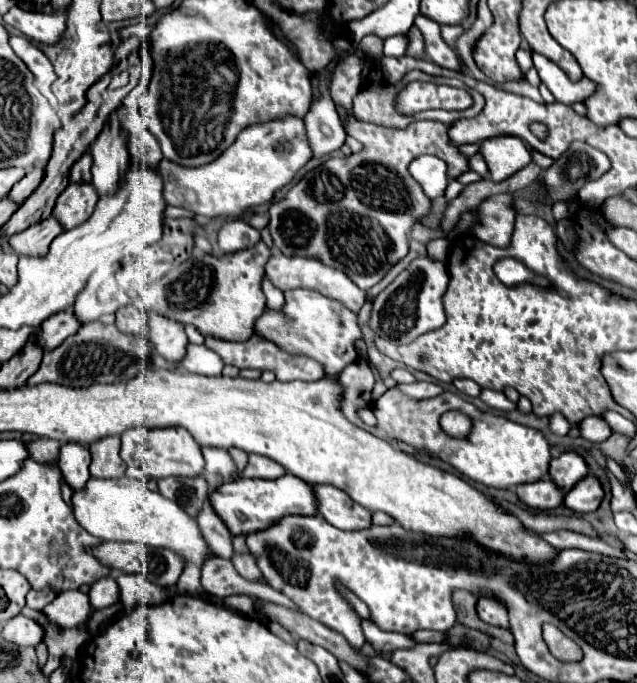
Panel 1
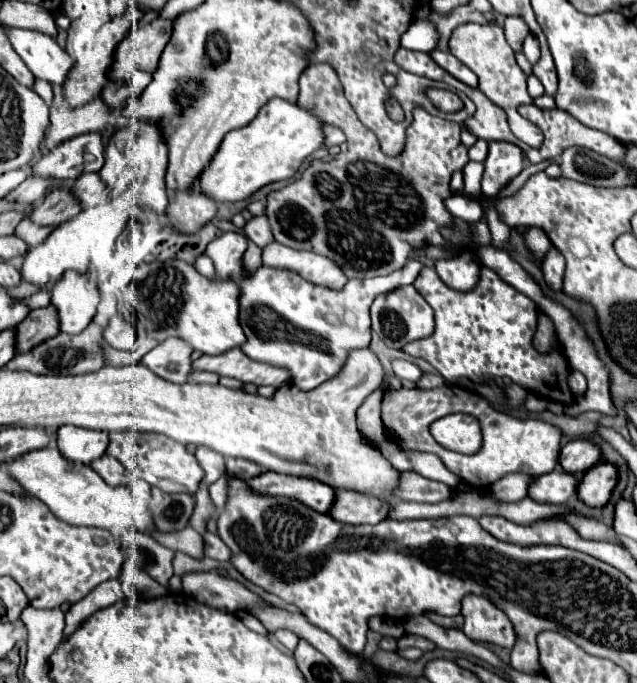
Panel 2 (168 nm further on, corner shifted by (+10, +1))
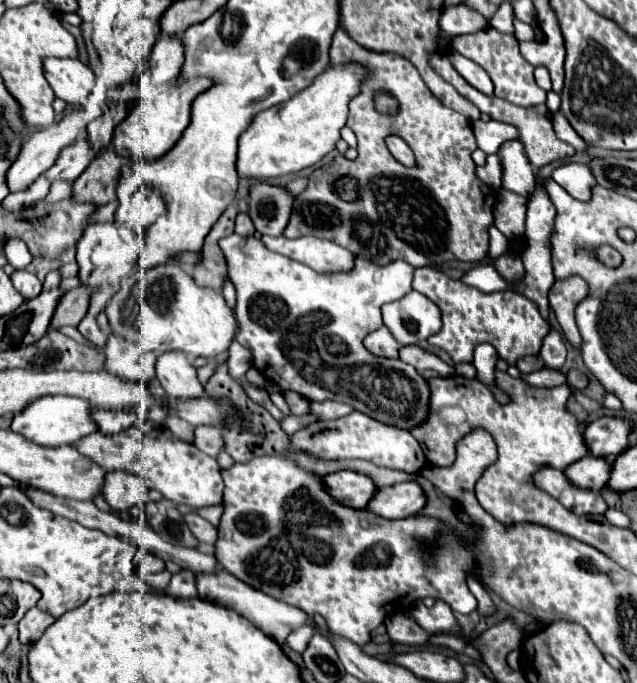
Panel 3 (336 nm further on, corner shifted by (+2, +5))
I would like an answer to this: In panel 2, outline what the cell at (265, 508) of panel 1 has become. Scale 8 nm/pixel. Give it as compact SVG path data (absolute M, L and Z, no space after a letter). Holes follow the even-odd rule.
M266 471L254 479L248 479L248 487L258 495L296 499L320 513L326 513L334 499L334 489L328 487L326 483L306 477L280 475L274 471Z

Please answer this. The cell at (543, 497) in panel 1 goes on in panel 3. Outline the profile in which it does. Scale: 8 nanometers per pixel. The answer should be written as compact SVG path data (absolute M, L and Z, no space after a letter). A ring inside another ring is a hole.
M588 453L584 459L572 463L564 473L568 475L570 483L574 483L576 487L600 491L608 485L610 479L612 465L608 461L610 459L606 457L594 457L592 453Z

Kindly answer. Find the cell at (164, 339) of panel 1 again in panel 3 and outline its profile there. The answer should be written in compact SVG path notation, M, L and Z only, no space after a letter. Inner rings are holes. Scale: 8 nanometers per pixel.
M180 351L162 353L156 363L156 379L164 391L176 399L196 399L204 395L204 387L196 377L196 369Z

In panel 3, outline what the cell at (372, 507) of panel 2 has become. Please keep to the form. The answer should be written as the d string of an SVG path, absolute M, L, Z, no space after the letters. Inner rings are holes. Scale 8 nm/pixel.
M404 481L376 491L376 499L372 499L372 503L366 509L386 519L396 519L396 517L400 519L420 513L424 505L426 505L426 495L422 487L416 481Z

